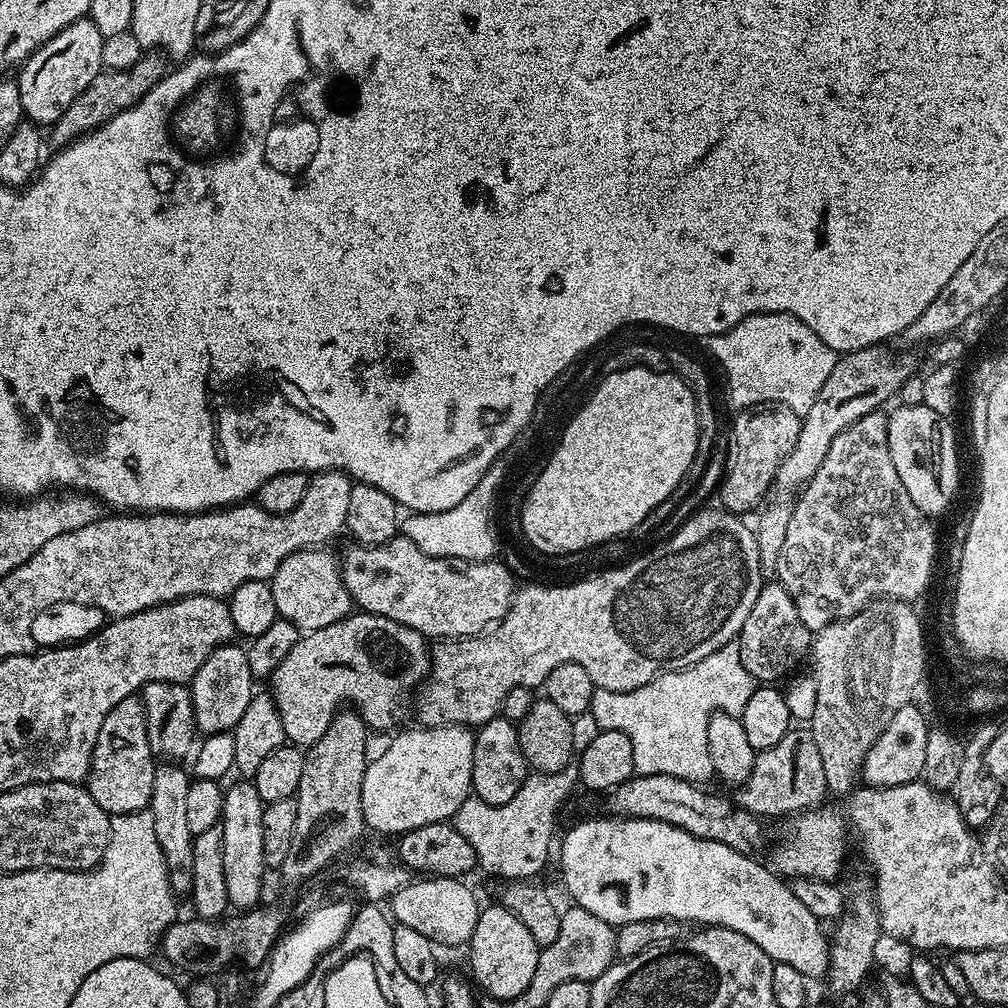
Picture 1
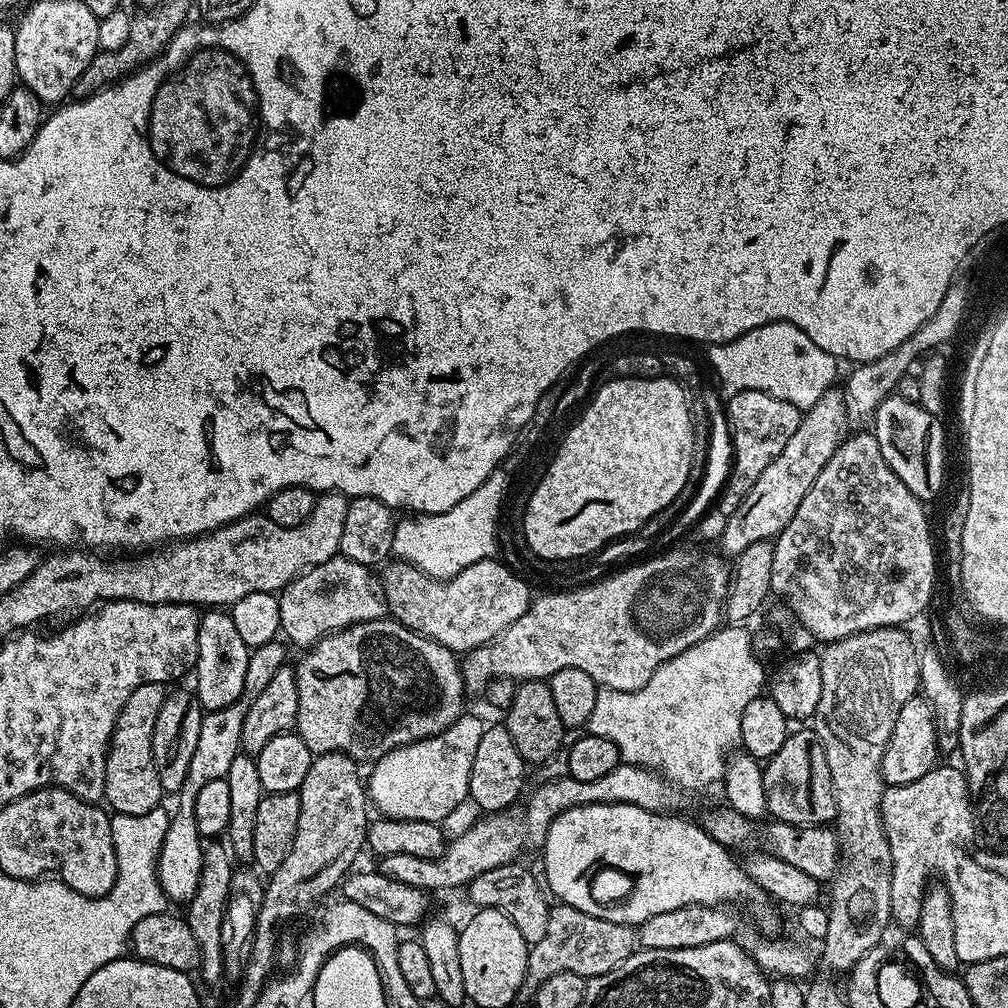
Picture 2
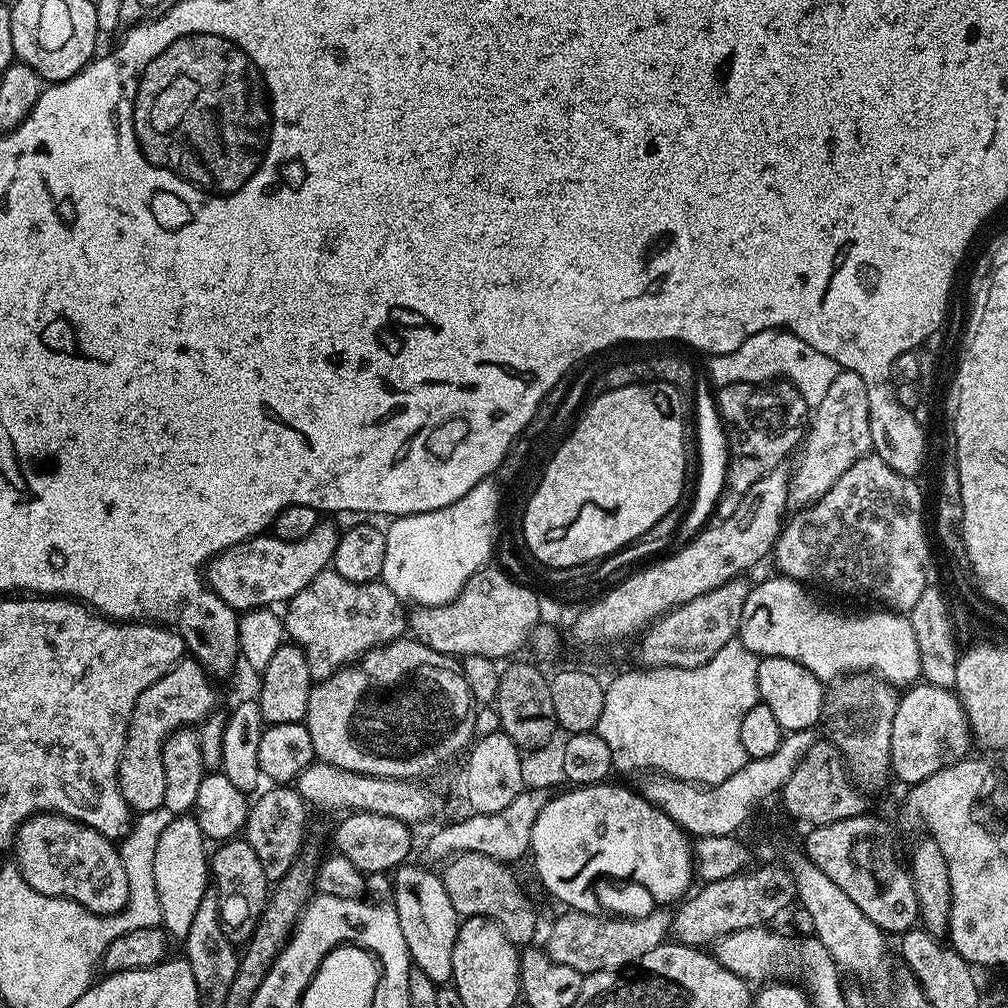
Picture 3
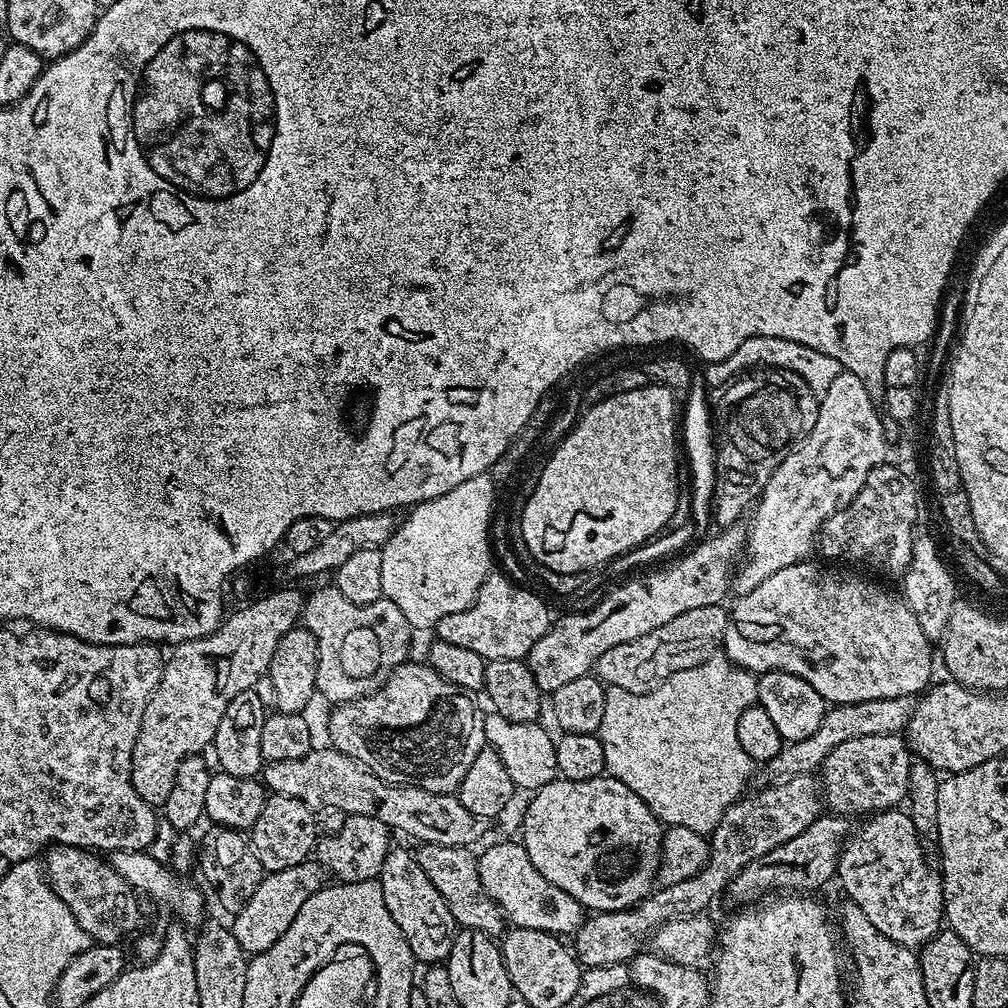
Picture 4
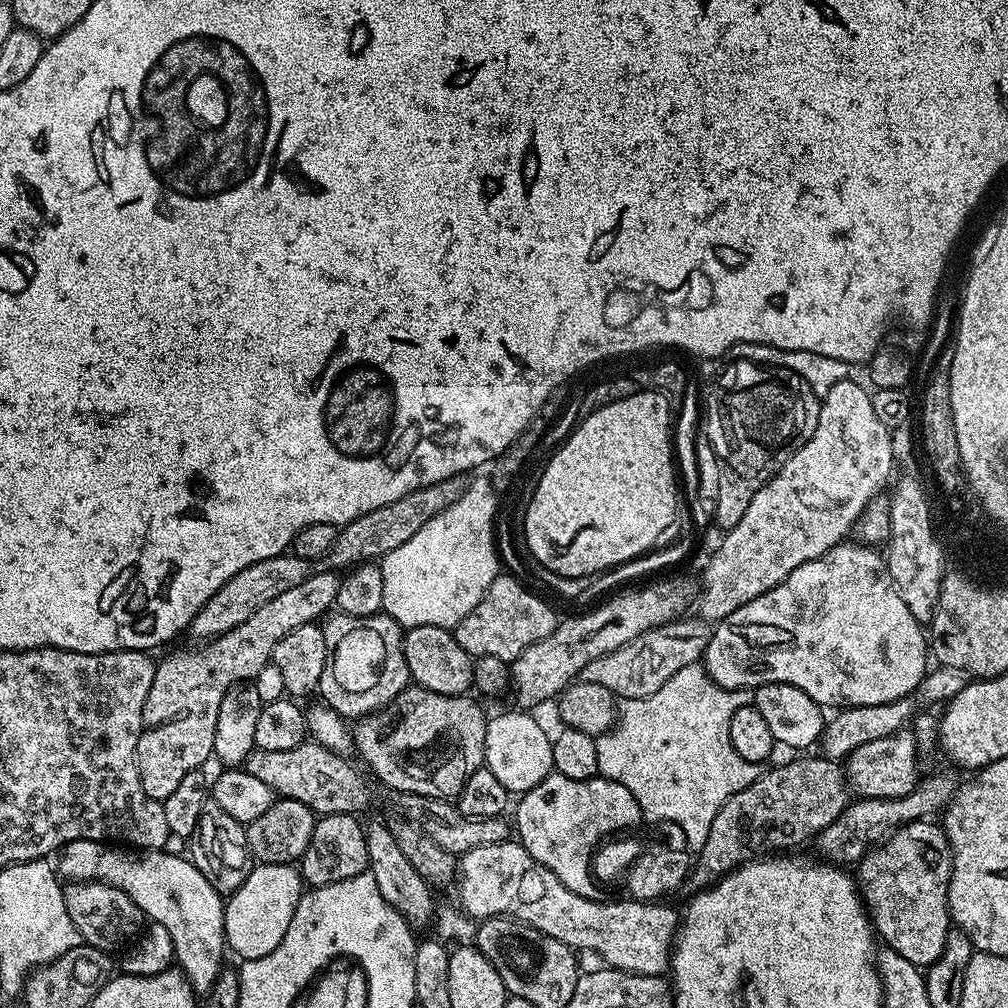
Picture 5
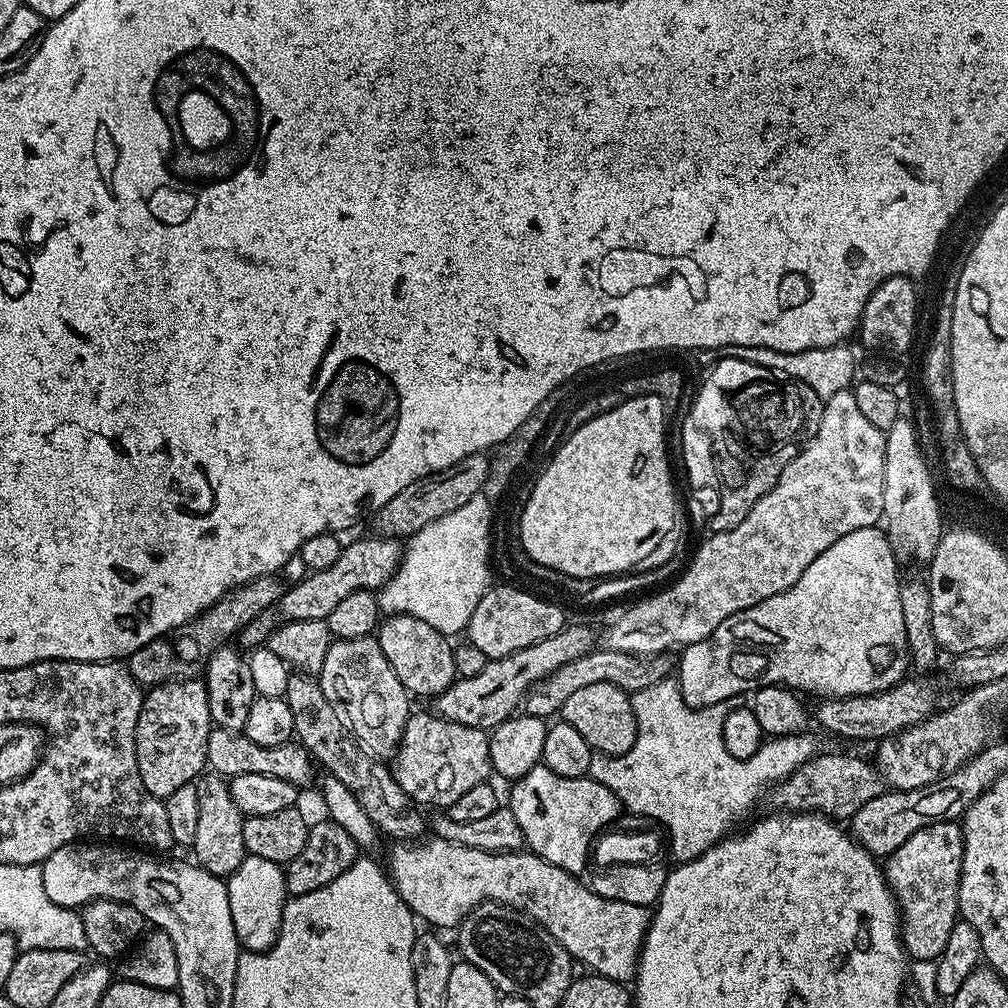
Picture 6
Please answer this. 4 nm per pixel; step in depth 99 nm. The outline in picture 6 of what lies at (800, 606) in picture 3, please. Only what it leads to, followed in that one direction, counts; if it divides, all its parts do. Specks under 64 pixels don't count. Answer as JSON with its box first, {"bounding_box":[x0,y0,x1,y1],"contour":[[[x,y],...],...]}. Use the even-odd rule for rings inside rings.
{"bounding_box":[676,525,910,708],"contour":[[[872,525],[846,534],[845,537],[834,542],[834,545],[830,546],[829,549],[824,550],[814,562],[810,562],[810,566],[802,572],[802,576],[792,586],[776,595],[771,595],[770,598],[766,598],[744,611],[740,611],[738,614],[731,615],[730,618],[726,618],[726,621],[718,626],[717,630],[714,630],[714,634],[708,635],[701,642],[687,644],[683,647],[680,664],[678,666],[677,663],[676,666],[676,681],[680,685],[683,700],[692,708],[705,708],[708,705],[727,703],[728,699],[734,696],[746,692],[750,694],[759,690],[759,688],[772,685],[782,685],[798,692],[802,690],[810,694],[816,694],[816,697],[821,699],[840,699],[842,697],[869,696],[899,684],[907,675],[906,664],[908,665],[910,659],[902,603],[900,603],[902,578],[898,576],[897,561],[899,562],[897,551],[893,547],[885,529]]]}

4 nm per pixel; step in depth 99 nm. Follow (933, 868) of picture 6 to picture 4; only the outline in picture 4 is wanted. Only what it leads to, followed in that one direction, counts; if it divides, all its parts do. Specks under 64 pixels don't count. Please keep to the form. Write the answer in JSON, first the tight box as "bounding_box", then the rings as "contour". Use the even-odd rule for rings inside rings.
{"bounding_box":[836,810,946,950],"contour":[[[889,810],[873,815],[871,818],[865,819],[860,829],[853,831],[848,839],[844,841],[841,850],[840,858],[836,861],[836,876],[840,884],[844,887],[844,892],[851,903],[858,906],[858,910],[862,910],[862,914],[866,914],[866,918],[870,918],[870,922],[874,922],[874,927],[877,930],[882,930],[882,934],[886,934],[886,938],[890,938],[890,942],[898,942],[902,946],[919,950],[923,948],[926,942],[930,942],[930,938],[934,938],[936,933],[941,931],[942,925],[945,923],[946,917],[944,914],[944,886],[942,883],[942,876],[939,871],[936,872],[928,865],[928,860],[924,857],[925,845],[919,833],[914,828],[914,822],[911,821],[907,811],[904,810]]]}

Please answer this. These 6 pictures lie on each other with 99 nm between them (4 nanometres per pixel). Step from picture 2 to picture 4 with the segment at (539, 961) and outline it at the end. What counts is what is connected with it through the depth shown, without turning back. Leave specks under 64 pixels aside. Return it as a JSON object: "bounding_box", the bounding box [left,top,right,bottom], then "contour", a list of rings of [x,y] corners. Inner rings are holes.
{"bounding_box":[574,775,822,969],"contour":[[[815,775],[793,776],[781,779],[773,788],[764,788],[761,792],[745,795],[735,804],[725,810],[722,818],[717,822],[716,829],[710,834],[708,845],[708,861],[706,866],[694,876],[686,878],[686,882],[674,882],[657,887],[649,896],[641,900],[635,908],[626,912],[597,912],[585,919],[584,925],[574,933],[574,955],[585,969],[605,968],[611,964],[627,964],[633,956],[645,947],[646,941],[652,933],[657,932],[666,922],[674,922],[678,918],[687,916],[699,916],[709,911],[708,907],[715,902],[716,898],[722,896],[727,889],[728,883],[732,881],[743,868],[750,866],[758,858],[770,854],[774,846],[782,846],[782,842],[790,842],[790,838],[798,838],[810,822],[822,812],[822,792],[818,787]]]}

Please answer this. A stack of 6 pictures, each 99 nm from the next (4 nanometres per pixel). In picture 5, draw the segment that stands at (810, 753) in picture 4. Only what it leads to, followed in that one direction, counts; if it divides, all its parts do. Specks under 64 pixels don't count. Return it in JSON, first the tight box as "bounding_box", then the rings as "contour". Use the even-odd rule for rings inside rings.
{"bounding_box":[822,666,970,761],"contour":[[[936,666],[928,670],[921,680],[920,687],[911,695],[902,697],[900,700],[886,702],[885,705],[854,705],[852,707],[841,707],[836,717],[825,723],[822,735],[823,755],[830,760],[843,761],[858,746],[866,746],[866,742],[874,742],[878,738],[886,738],[890,734],[899,732],[909,727],[910,721],[918,712],[914,700],[922,704],[920,706],[932,706],[928,704],[940,704],[954,699],[963,688],[970,683],[967,672],[958,670],[954,666]]]}

